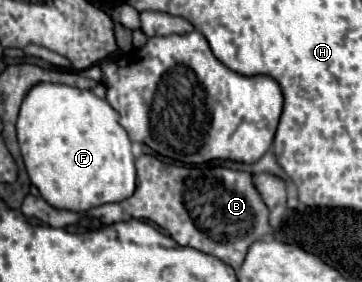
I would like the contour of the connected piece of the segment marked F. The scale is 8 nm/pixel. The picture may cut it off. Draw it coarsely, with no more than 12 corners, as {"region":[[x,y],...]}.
{"region":[[42,82],[16,128],[50,206],[134,194],[132,142],[92,90]]}

